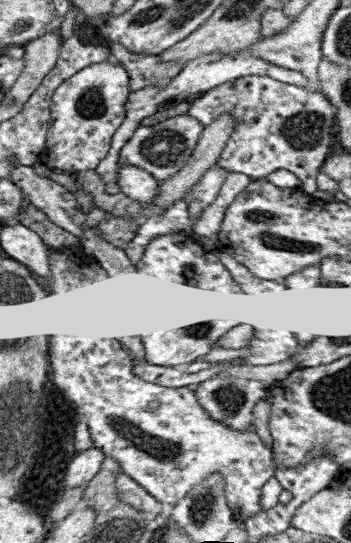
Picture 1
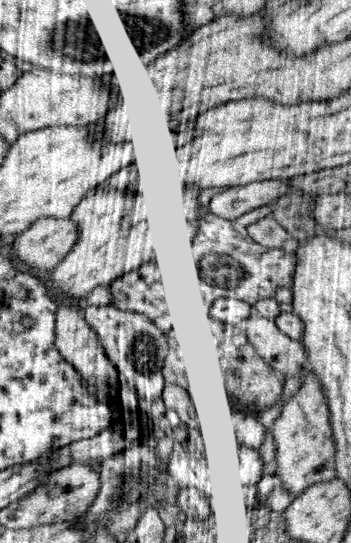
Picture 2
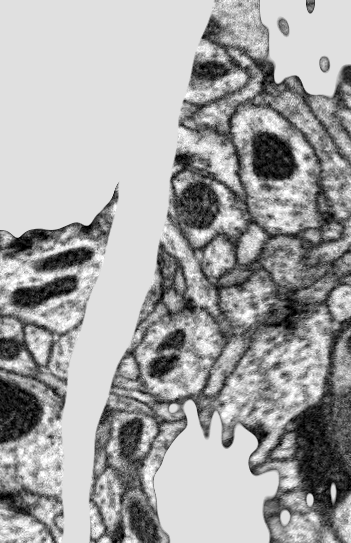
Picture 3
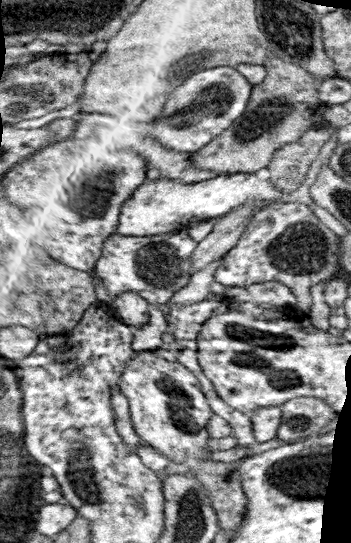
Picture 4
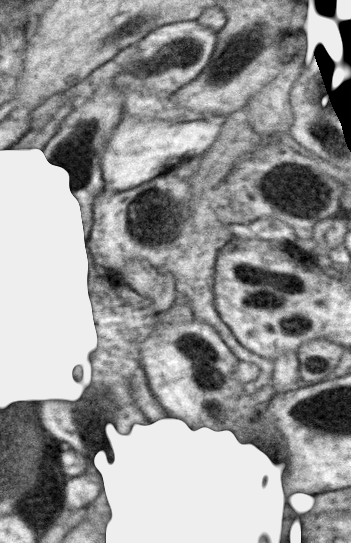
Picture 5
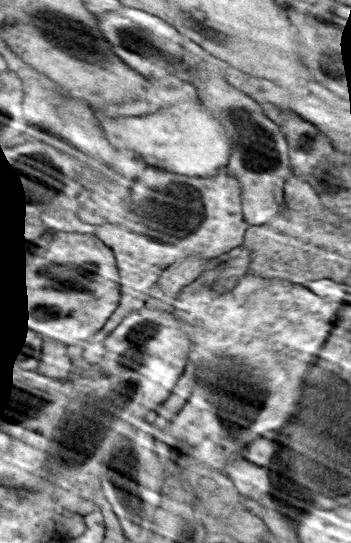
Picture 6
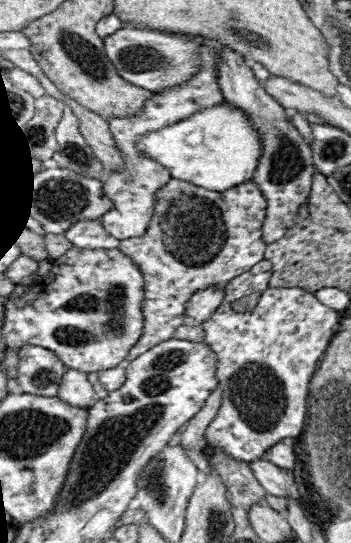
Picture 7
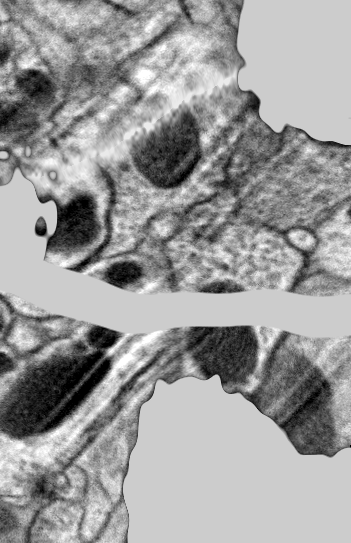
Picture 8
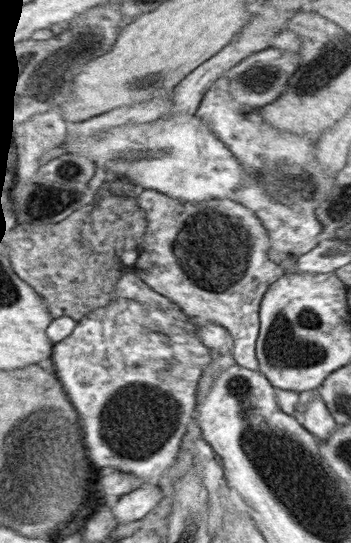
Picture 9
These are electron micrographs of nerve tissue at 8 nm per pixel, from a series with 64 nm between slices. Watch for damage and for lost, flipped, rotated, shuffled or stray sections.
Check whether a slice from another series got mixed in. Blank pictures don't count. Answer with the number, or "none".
2

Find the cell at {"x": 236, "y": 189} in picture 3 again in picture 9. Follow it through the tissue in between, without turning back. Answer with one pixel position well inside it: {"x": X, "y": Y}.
{"x": 181, "y": 157}

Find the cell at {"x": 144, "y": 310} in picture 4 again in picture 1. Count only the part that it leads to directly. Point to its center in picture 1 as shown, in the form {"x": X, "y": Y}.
{"x": 133, "y": 182}

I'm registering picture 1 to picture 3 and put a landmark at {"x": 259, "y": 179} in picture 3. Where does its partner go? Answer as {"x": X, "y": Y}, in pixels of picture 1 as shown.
{"x": 102, "y": 121}

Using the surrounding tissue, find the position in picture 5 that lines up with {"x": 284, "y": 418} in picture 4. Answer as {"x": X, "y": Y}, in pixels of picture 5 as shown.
{"x": 300, "y": 359}

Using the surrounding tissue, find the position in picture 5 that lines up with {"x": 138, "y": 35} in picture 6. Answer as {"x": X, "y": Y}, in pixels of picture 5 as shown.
{"x": 185, "y": 46}

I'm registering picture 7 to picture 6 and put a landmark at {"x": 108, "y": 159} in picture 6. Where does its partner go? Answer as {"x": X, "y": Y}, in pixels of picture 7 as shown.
{"x": 131, "y": 172}

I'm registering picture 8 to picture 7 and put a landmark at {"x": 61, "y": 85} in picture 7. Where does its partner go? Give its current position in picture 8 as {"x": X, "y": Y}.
{"x": 31, "y": 13}

